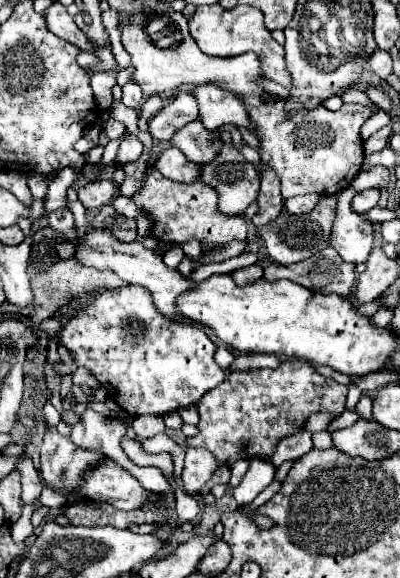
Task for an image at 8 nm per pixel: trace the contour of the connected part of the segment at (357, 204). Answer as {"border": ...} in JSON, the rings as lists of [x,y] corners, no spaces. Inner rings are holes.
{"border":[[[372,188],[372,190],[364,190],[364,192],[358,192],[354,198],[352,198],[352,210],[356,214],[362,214],[362,212],[368,212],[370,208],[374,208],[380,200],[380,190],[378,188]]]}

